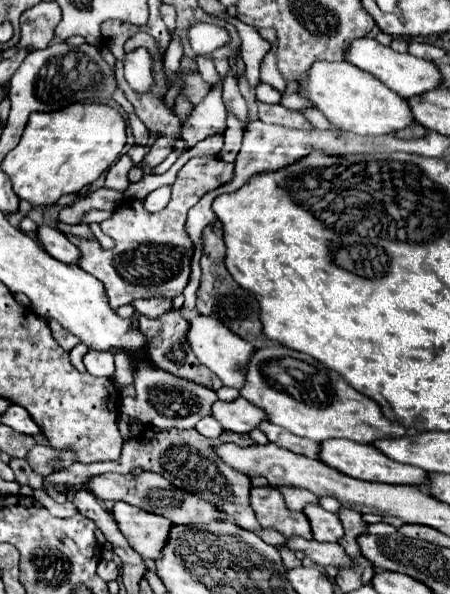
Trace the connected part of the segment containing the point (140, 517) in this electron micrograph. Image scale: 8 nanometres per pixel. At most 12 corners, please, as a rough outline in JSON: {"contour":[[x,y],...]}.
{"contour":[[126,502],[112,514],[142,558],[160,558],[172,522]]}

